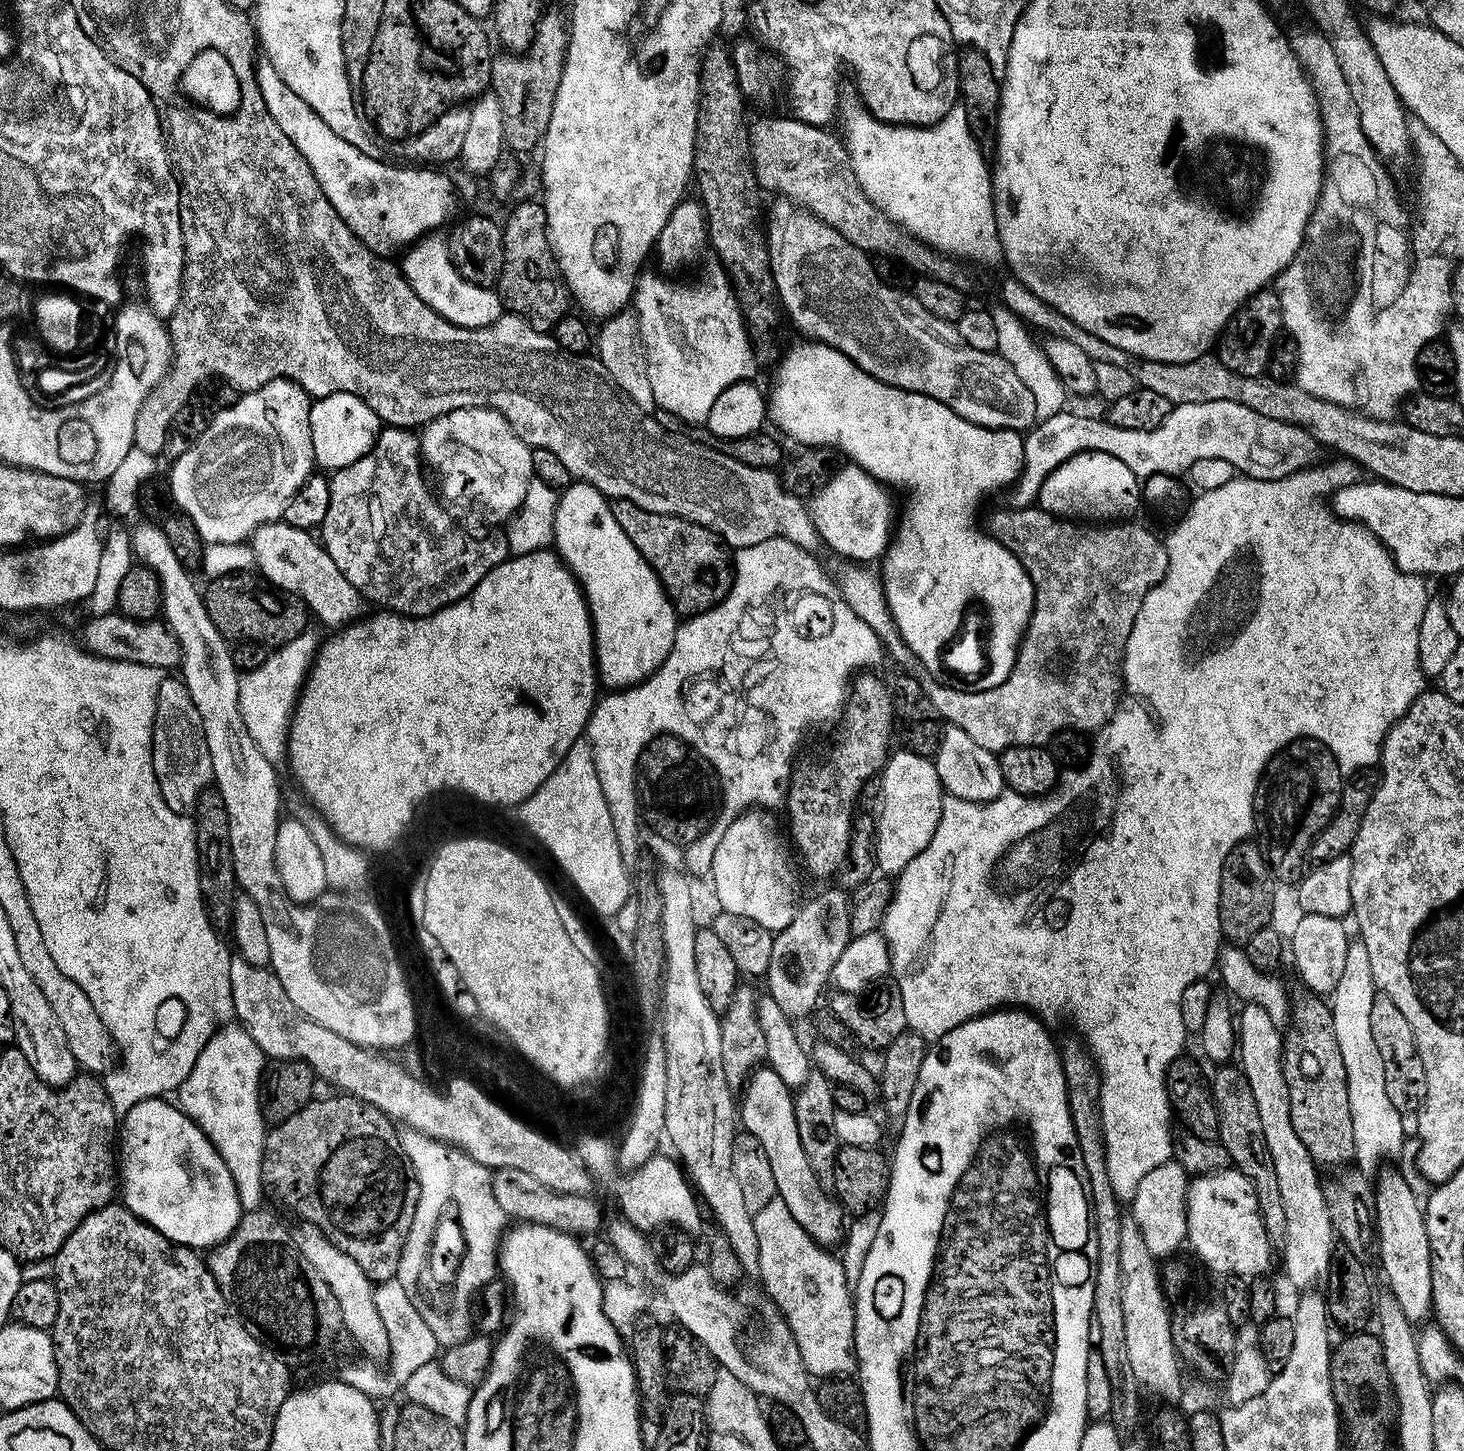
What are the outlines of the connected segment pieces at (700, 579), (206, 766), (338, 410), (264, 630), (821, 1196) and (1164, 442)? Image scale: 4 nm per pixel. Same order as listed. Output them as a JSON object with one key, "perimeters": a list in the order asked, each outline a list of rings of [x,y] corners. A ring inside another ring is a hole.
{"perimeters":[[[[612,500],[611,506],[616,513],[618,526],[626,530],[626,538],[634,542],[638,554],[646,558],[646,562],[660,579],[660,585],[663,586],[668,601],[676,609],[677,617],[691,618],[700,611],[697,605],[685,606],[684,598],[688,592],[700,588],[719,593],[717,596],[724,598],[733,591],[734,560],[728,545],[718,533],[677,516],[651,512],[629,500]]],[[[161,679],[160,689],[156,694],[156,725],[152,728],[152,754],[155,759],[152,765],[158,782],[158,790],[164,801],[170,802],[170,810],[188,814],[195,809],[194,796],[200,796],[209,787],[212,780],[212,766],[204,758],[200,760],[164,760],[167,756],[180,756],[183,752],[191,750],[191,738],[183,736],[180,732],[190,731],[193,722],[199,721],[200,718],[184,686],[183,679],[175,679]],[[188,720],[192,720],[192,724]]],[[[335,392],[312,400],[312,451],[317,465],[324,470],[345,468],[362,458],[376,445],[382,421],[362,398],[345,392]]],[[[220,574],[208,589],[203,589],[204,608],[217,632],[232,642],[279,646],[309,627],[310,613],[304,601],[289,598],[268,586],[256,588],[257,577],[248,575],[252,574]]],[[[764,1066],[747,1081],[747,1088],[748,1093],[745,1094],[744,1100],[742,1096],[738,1116],[742,1121],[743,1131],[754,1134],[754,1138],[758,1138],[758,1142],[762,1142],[762,1150],[766,1150],[766,1158],[770,1158],[770,1171],[774,1173],[779,1200],[786,1202],[790,1214],[794,1214],[798,1226],[802,1226],[802,1230],[806,1230],[806,1234],[810,1234],[810,1238],[817,1244],[833,1246],[832,1244],[837,1243],[836,1245],[839,1245],[846,1232],[846,1213],[829,1193],[829,1197],[824,1193],[825,1185],[818,1179],[810,1162],[806,1162],[802,1141],[798,1138],[798,1122],[794,1118],[794,1106],[792,1105],[794,1096],[790,1091],[790,1086],[786,1082],[782,1082],[782,1078],[778,1078],[778,1074],[773,1068]]],[[[1210,400],[1200,403],[1182,403],[1171,407],[1163,422],[1154,430],[1130,430],[1114,425],[1106,418],[1094,418],[1084,414],[1074,414],[1065,410],[1034,424],[1024,436],[1024,468],[1019,479],[1011,485],[1007,493],[1009,505],[1017,508],[1031,508],[1038,499],[1039,490],[1058,465],[1080,452],[1098,450],[1110,453],[1122,460],[1139,478],[1147,478],[1158,473],[1182,476],[1187,473],[1194,462],[1205,458],[1227,460],[1235,471],[1241,475],[1254,477],[1256,480],[1281,480],[1289,474],[1303,468],[1311,467],[1318,459],[1320,445],[1310,433],[1295,424],[1272,420],[1230,400]]]]}

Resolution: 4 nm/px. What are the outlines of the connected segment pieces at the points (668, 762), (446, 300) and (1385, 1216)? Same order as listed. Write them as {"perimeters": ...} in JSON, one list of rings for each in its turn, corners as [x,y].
{"perimeters":[[[[661,734],[640,751],[636,763],[636,795],[643,819],[644,816],[648,819],[649,826],[662,839],[690,846],[710,826],[709,817],[718,804],[718,777],[702,753],[690,750],[679,736]]],[[[436,234],[429,235],[427,238],[411,245],[411,247],[403,253],[403,256],[405,255],[404,264],[402,263],[404,277],[408,279],[408,283],[412,285],[412,289],[420,295],[425,304],[440,313],[441,316],[445,316],[448,320],[463,325],[464,328],[478,328],[482,323],[480,303],[483,302],[483,294],[485,293],[480,286],[472,284],[460,276],[459,270],[452,264],[447,243],[445,243],[443,239],[440,241],[438,237],[439,235]]],[[[1388,1168],[1380,1176],[1380,1181],[1374,1184],[1374,1200],[1376,1196],[1376,1232],[1380,1235],[1380,1258],[1386,1268],[1386,1274],[1390,1278],[1389,1287],[1403,1306],[1403,1313],[1408,1320],[1419,1322],[1429,1319],[1432,1312],[1432,1251],[1426,1234],[1426,1222],[1424,1221],[1424,1208],[1422,1200],[1412,1193],[1412,1188],[1395,1172]]]]}

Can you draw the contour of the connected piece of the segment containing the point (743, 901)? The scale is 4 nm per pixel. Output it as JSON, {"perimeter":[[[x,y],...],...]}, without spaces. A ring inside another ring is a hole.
{"perimeter":[[[763,811],[740,813],[726,834],[722,834],[722,842],[718,842],[718,850],[714,850],[710,881],[723,911],[742,914],[742,918],[759,922],[775,934],[788,926],[796,913],[796,880],[792,877],[792,868],[788,865],[779,834],[760,812]]]}

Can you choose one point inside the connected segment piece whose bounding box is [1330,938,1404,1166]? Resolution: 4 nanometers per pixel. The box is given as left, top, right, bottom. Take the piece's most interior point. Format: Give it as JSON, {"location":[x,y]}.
{"location":[1377,1127]}

